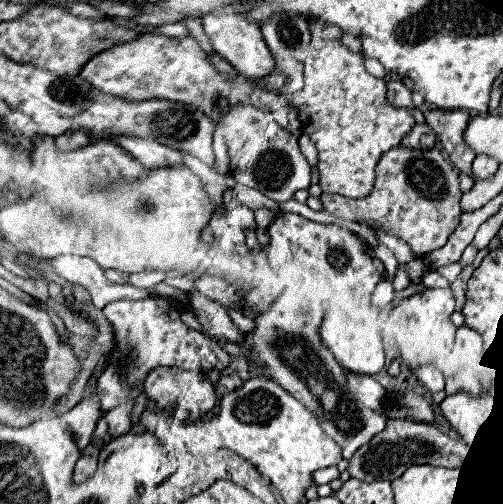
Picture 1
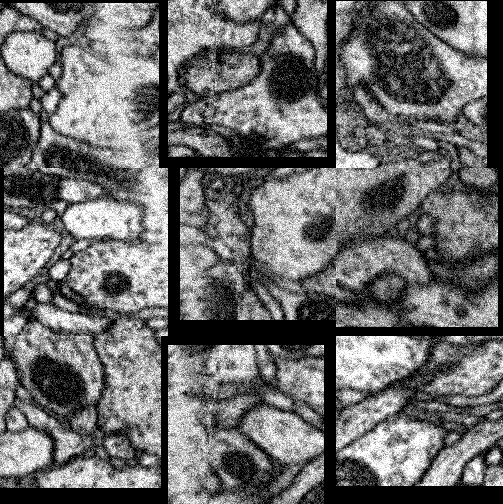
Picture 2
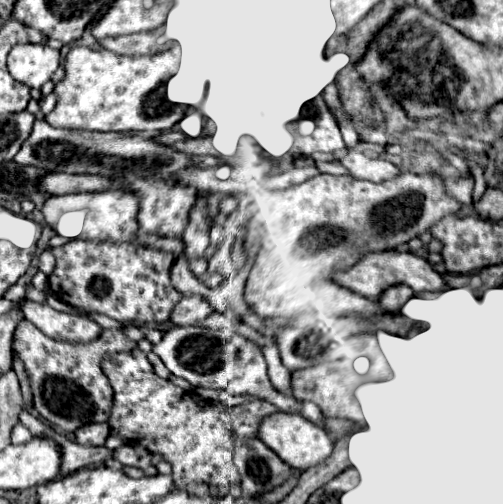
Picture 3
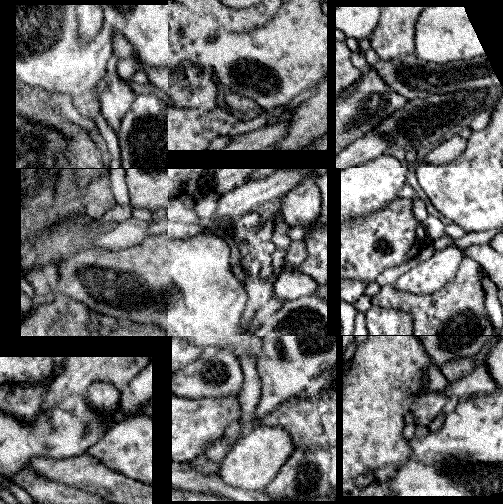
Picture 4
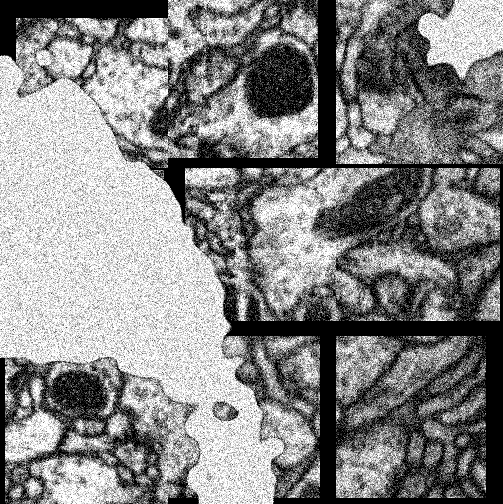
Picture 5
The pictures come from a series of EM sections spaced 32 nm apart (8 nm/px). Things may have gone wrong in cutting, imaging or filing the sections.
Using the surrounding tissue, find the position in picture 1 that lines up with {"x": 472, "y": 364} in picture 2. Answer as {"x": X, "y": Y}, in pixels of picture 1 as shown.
{"x": 42, "y": 45}

